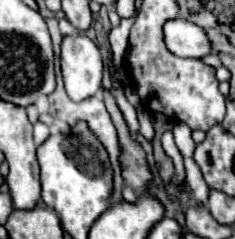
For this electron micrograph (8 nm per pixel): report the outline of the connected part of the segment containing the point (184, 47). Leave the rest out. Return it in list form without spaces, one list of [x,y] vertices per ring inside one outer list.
[[[182,18],[166,22],[164,40],[168,50],[180,58],[204,58],[212,52],[212,44],[206,32]]]

